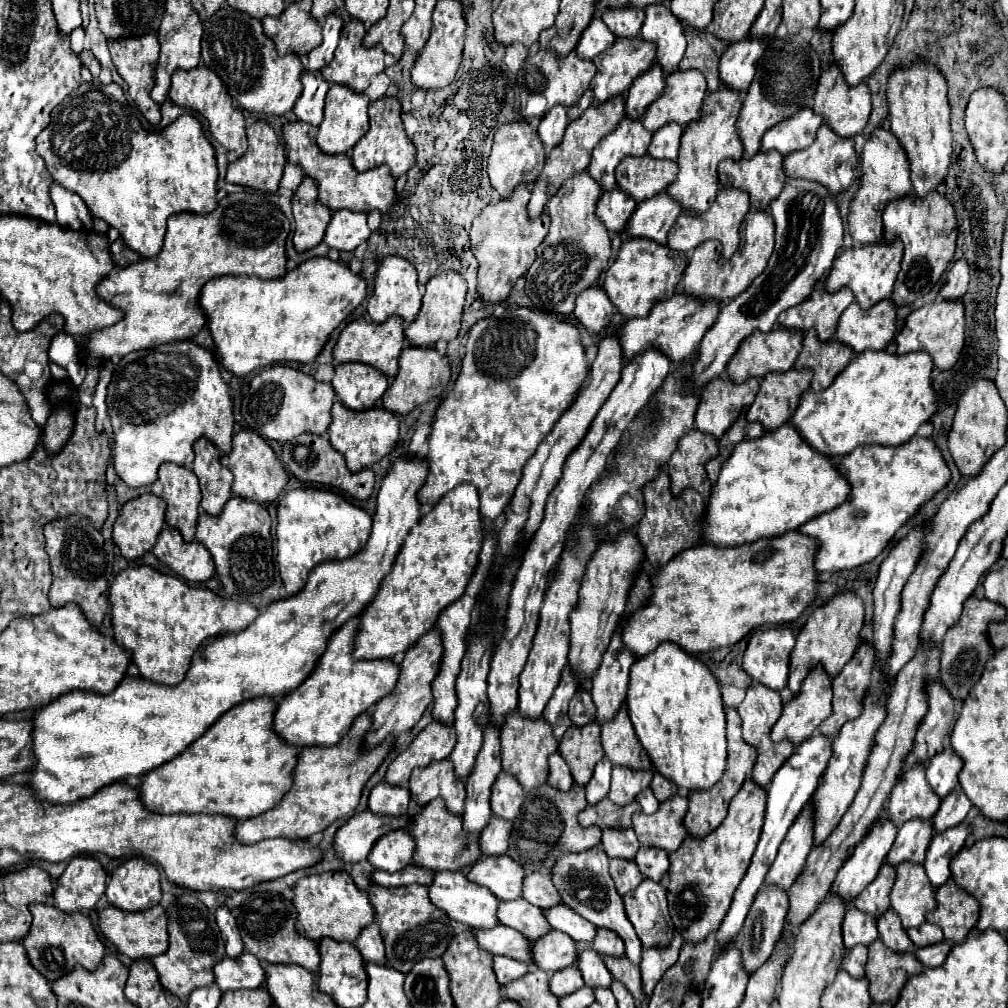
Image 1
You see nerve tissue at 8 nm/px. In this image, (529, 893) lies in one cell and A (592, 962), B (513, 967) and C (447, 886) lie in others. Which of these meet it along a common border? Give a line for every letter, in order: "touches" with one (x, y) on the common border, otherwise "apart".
A: apart
B: apart
C: apart

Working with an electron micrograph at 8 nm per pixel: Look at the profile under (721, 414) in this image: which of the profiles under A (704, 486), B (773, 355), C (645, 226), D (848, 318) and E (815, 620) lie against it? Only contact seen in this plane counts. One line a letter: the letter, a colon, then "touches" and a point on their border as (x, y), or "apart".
A: touches (706, 433)
B: touches (743, 381)
C: apart
D: apart
E: apart

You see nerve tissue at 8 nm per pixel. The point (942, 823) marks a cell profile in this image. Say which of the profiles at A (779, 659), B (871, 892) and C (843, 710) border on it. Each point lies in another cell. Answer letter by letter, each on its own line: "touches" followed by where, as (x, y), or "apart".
A: apart
B: apart
C: apart

